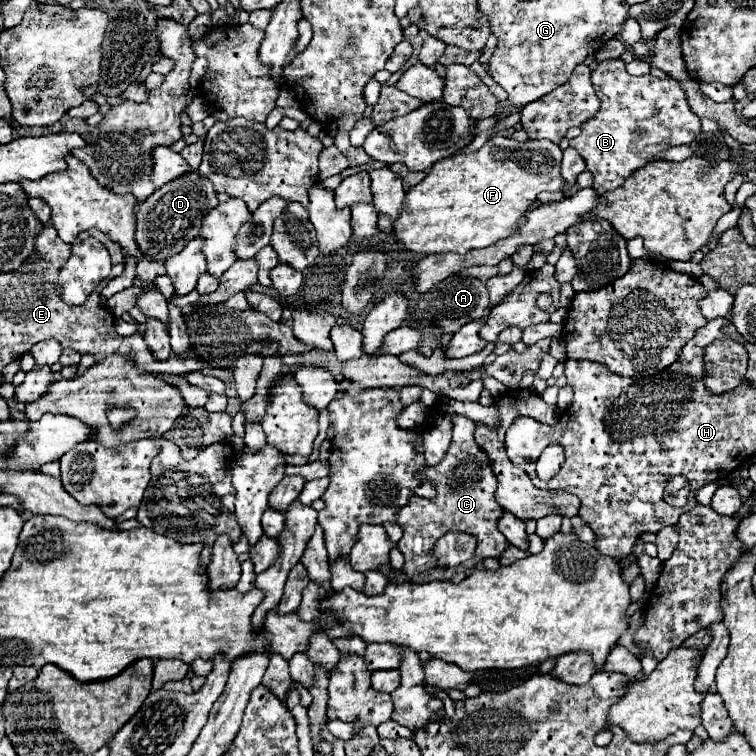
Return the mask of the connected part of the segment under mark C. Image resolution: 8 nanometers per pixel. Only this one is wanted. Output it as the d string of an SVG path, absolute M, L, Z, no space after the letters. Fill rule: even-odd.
M455 416L451 418L453 424L453 440L449 446L447 456L443 458L443 464L439 468L425 468L423 476L427 480L433 480L437 488L435 500L425 500L419 496L413 496L405 508L397 514L397 524L405 530L403 538L399 540L397 548L405 556L403 572L409 582L425 582L425 580L449 580L455 572L465 572L467 568L473 568L477 562L489 558L489 556L501 556L509 544L505 542L505 536L497 528L497 520L503 514L499 504L495 502L495 488L497 480L491 470L489 458L483 450L479 450L473 432L475 422L467 416ZM447 532L465 532L477 538L477 548L471 560L455 566L455 568L441 568L441 574L425 574L433 572L437 568L437 562L433 560L433 548L435 542L445 536Z

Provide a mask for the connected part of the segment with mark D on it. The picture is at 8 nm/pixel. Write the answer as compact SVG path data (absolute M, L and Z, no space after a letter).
M189 172L171 184L157 188L137 210L137 228L135 240L141 254L149 260L169 260L171 256L179 254L185 244L199 236L199 224L203 222L205 212L215 208L217 194L213 192L213 184L203 180L199 172Z

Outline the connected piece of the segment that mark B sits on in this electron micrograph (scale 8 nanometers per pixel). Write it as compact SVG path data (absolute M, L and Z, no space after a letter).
M619 58L601 62L597 66L597 70L591 74L591 80L593 80L593 88L595 88L595 94L597 94L601 106L599 106L599 112L581 126L581 134L577 138L569 140L569 146L575 148L583 156L587 170L595 178L593 190L597 194L619 188L623 184L623 180L627 180L627 176L631 176L631 172L645 166L653 156L665 152L671 146L691 144L701 132L701 122L691 112L687 98L685 98L685 92L681 90L677 80L655 78L651 74L631 76L625 70L625 62Z

